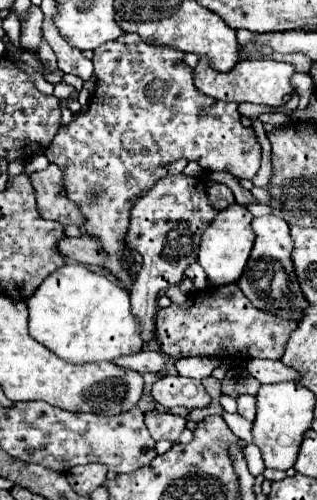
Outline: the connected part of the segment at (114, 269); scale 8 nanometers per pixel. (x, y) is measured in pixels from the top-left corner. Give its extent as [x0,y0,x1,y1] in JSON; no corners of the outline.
[45,33,261,291]

